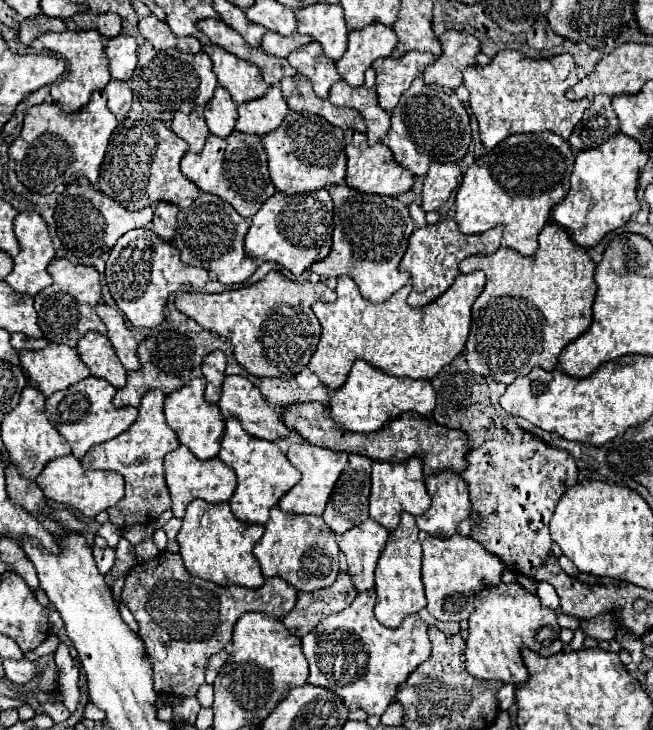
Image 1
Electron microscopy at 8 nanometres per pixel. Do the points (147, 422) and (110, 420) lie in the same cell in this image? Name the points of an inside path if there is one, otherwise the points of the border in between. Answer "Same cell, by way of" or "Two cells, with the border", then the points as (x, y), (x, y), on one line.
Two cells, with the border (81, 461), (91, 446), (107, 442), (107, 440), (116, 438), (125, 430), (128, 430), (129, 426), (138, 418), (138, 407)

